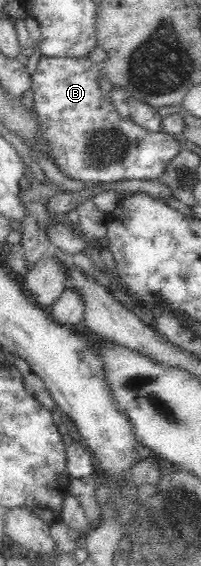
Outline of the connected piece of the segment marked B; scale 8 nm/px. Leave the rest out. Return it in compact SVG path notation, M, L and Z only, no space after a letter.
M39 57L31 75L30 90L33 91L34 113L44 138L51 144L55 164L68 178L83 182L158 180L167 165L180 153L180 139L161 131L149 132L131 120L121 119L110 96L99 88L99 69L97 62L85 57Z

